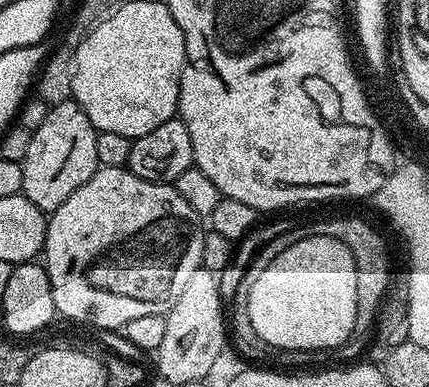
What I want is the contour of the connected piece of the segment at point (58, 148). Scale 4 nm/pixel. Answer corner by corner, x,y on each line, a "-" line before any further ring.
75,101
49,106
46,121
42,121
42,125
32,132
30,149
26,149
26,157
20,165
23,195
46,213
56,211
58,205
62,205
74,189
86,185
86,181
90,181
92,174
100,167
96,133
90,117
86,117

